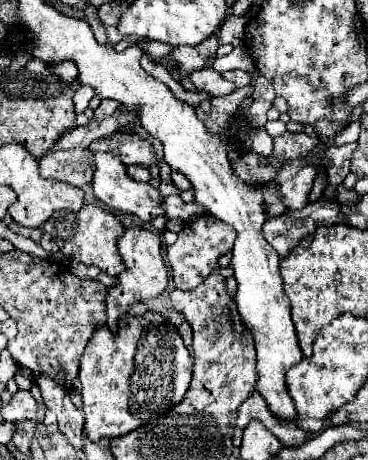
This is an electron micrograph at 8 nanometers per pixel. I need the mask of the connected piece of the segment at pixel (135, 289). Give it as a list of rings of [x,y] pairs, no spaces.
[[[128,228],[124,236],[118,240],[118,250],[126,264],[126,270],[122,272],[122,276],[118,276],[118,284],[108,288],[106,292],[106,314],[108,314],[106,326],[110,328],[110,332],[118,330],[118,320],[128,314],[128,308],[134,302],[156,298],[168,288],[168,266],[162,260],[160,238],[156,234],[142,228]]]

